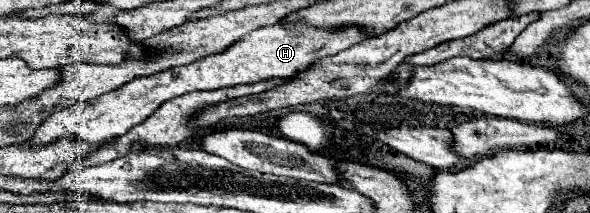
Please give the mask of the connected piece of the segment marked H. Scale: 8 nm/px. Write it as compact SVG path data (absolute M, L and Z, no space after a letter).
M306 24L266 26L236 40L222 54L212 54L208 58L200 58L186 66L176 66L160 74L136 78L124 84L122 88L102 94L100 98L94 98L92 102L80 102L80 104L68 106L66 110L58 110L48 120L42 122L42 126L36 130L36 134L28 142L34 146L50 144L70 134L76 134L90 144L108 142L120 134L126 134L132 126L144 122L156 108L160 108L164 102L176 96L196 92L196 90L216 90L216 88L238 86L238 84L254 84L254 82L272 80L272 78L290 78L298 74L300 70L308 68L314 60L324 56L334 56L340 50L346 50L348 46L354 46L356 42L364 38L366 36L358 28L316 30L314 26L306 26Z

